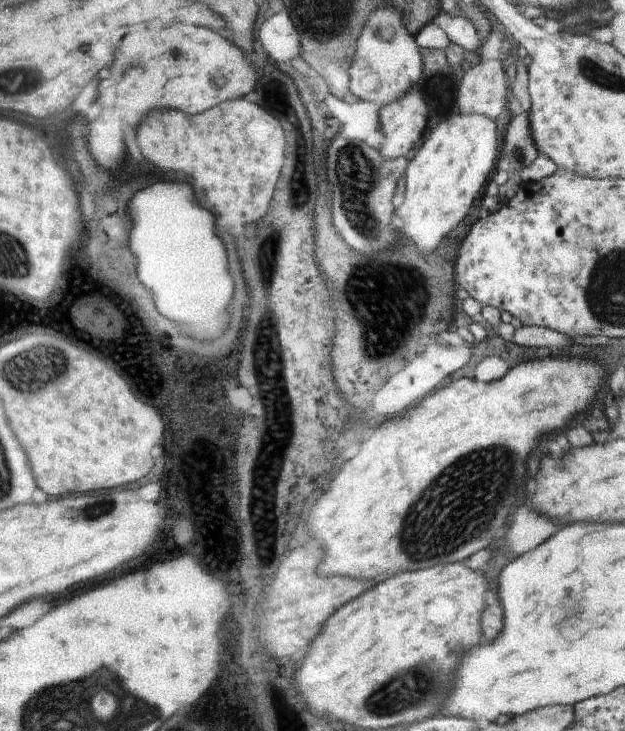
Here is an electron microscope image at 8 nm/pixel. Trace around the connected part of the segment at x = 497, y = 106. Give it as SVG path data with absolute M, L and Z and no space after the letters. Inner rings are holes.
M481 59L475 66L468 67L458 87L457 102L460 113L485 114L495 118L503 111L509 96L507 74L500 59Z

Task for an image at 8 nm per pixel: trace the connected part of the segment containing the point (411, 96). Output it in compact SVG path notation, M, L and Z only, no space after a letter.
M412 88L399 99L379 107L379 121L384 142L378 150L385 159L405 157L426 130L428 105Z

